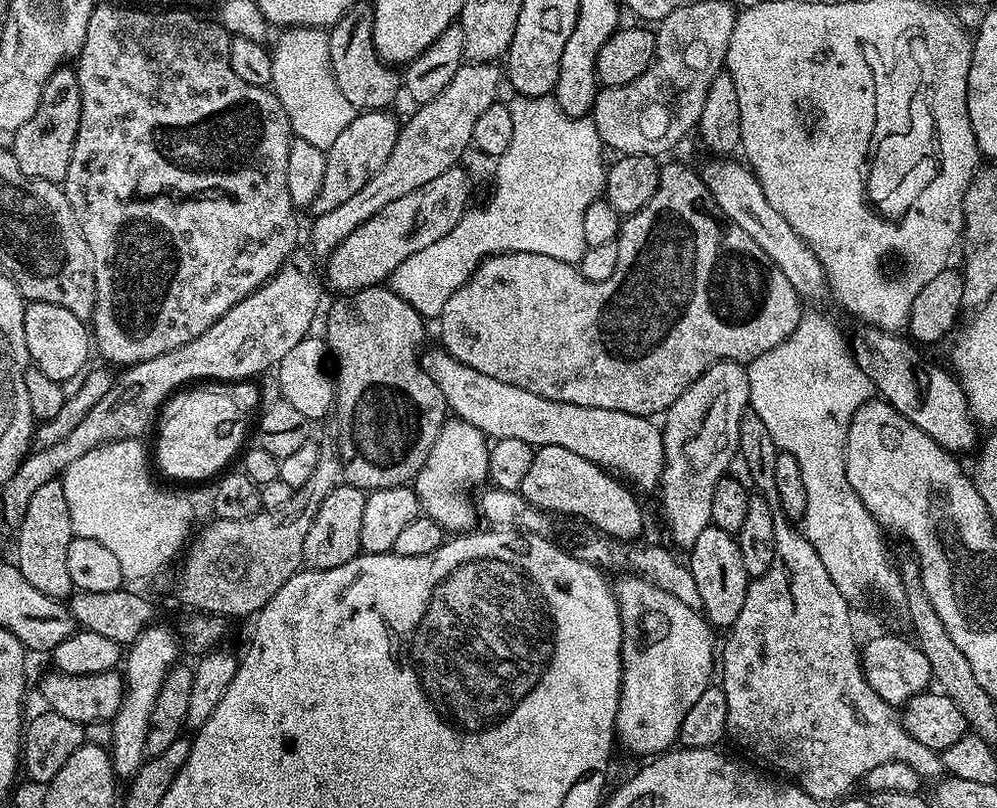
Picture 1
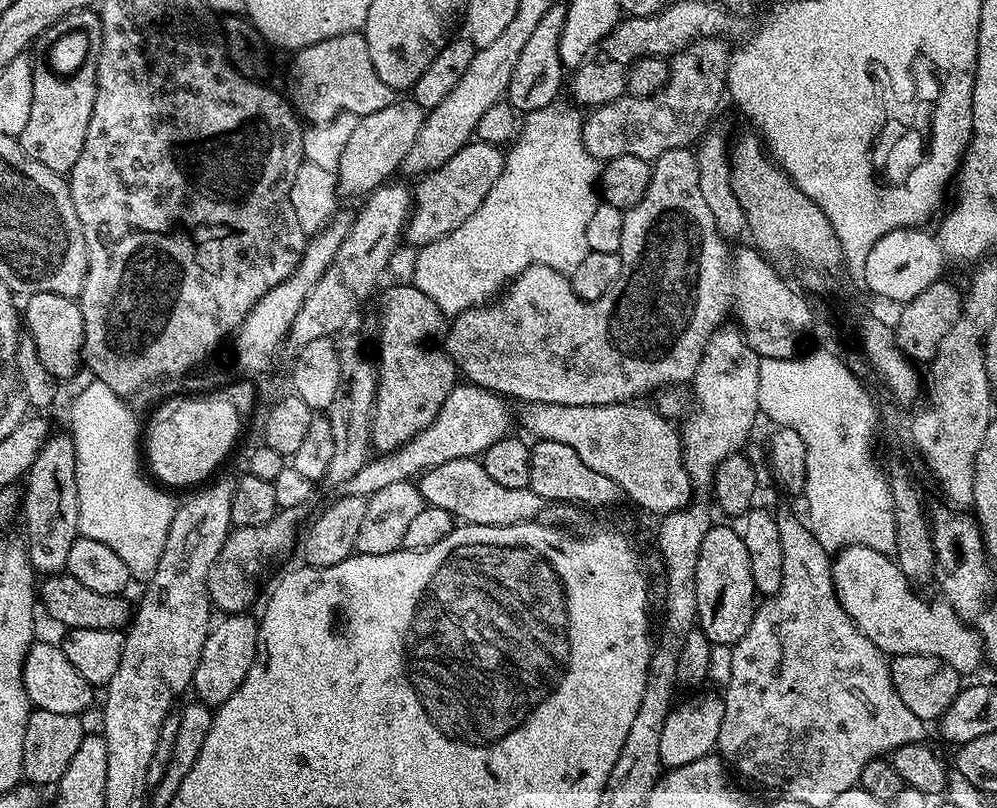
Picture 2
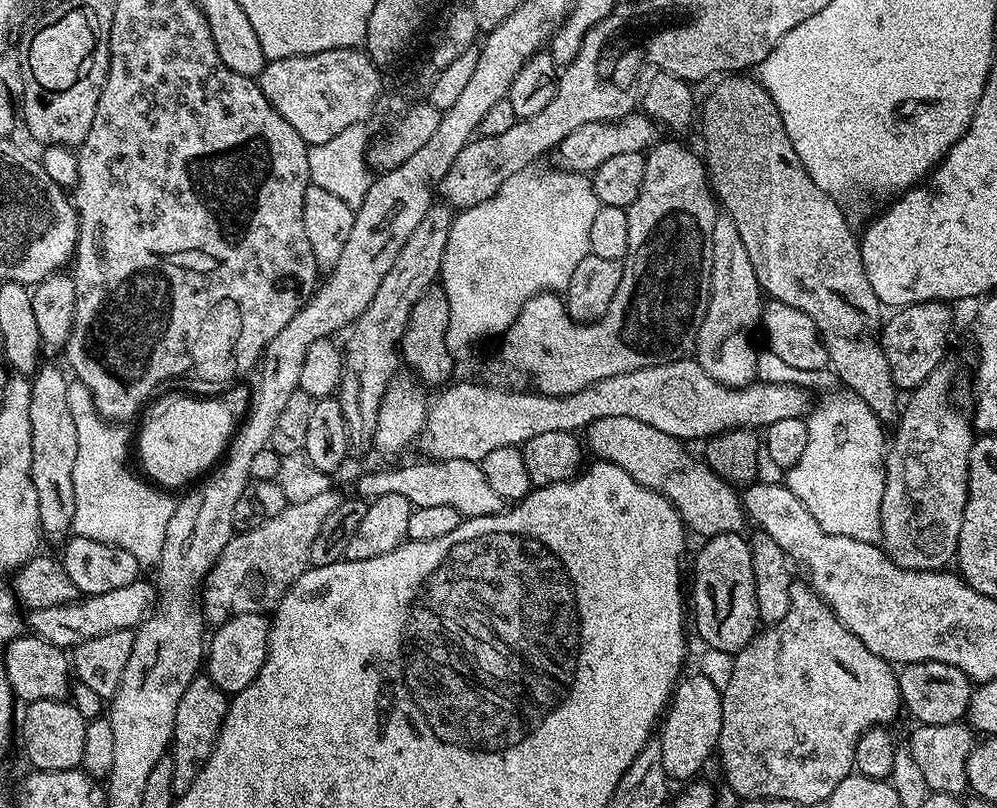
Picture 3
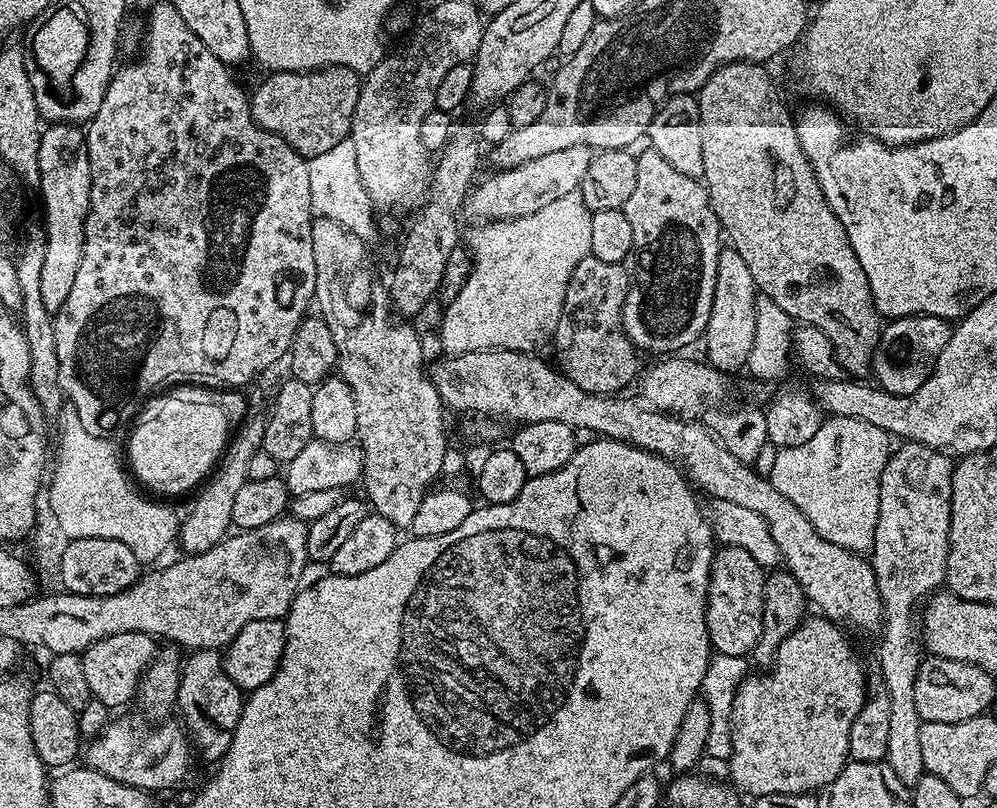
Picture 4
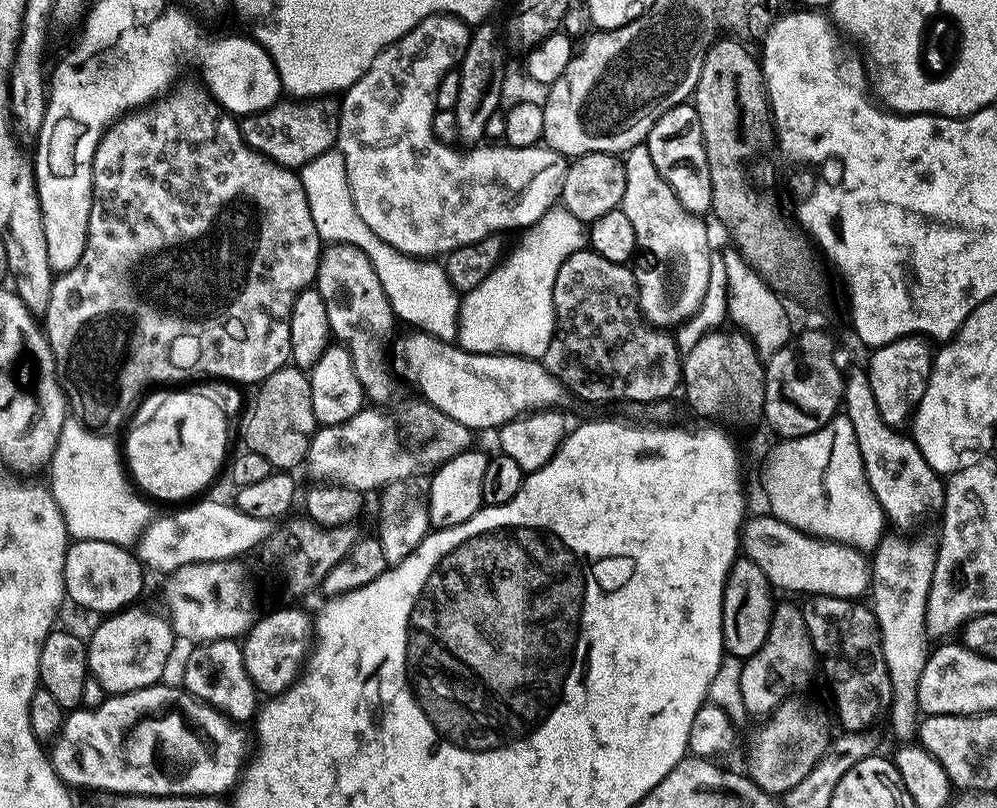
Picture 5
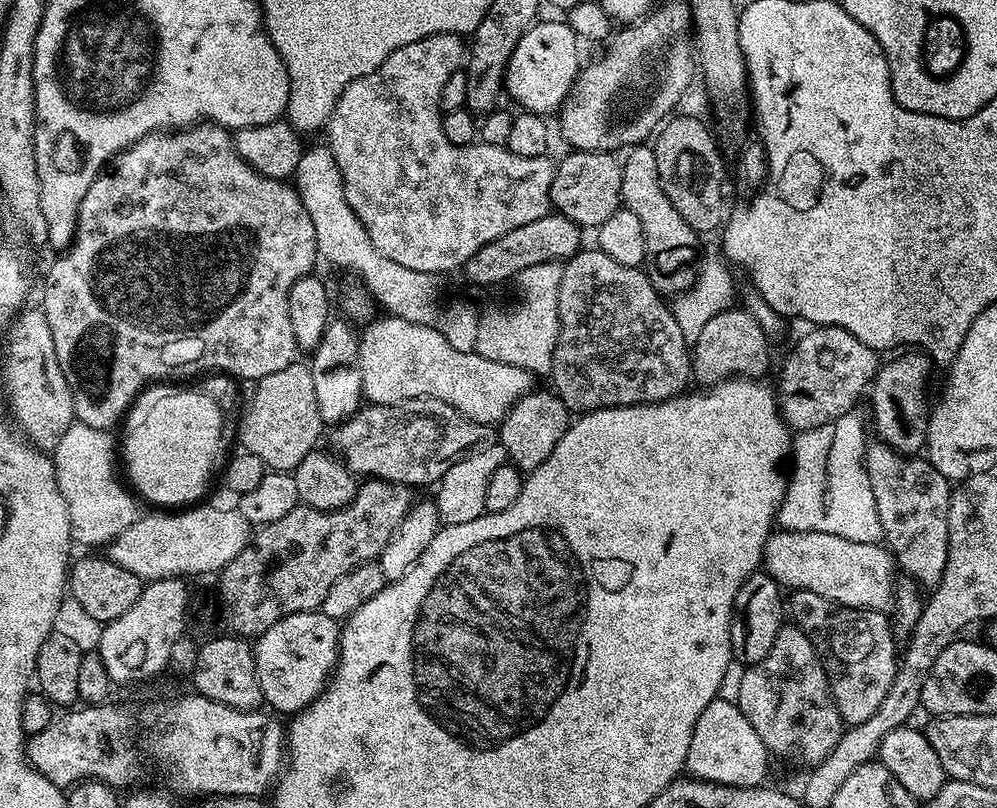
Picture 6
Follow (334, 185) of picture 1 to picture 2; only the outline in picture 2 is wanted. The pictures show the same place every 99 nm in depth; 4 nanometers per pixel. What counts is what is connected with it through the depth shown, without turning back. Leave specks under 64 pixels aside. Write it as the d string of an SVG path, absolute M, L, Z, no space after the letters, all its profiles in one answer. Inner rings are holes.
M394 102L386 106L386 110L374 110L374 114L359 117L335 170L339 191L345 197L363 197L380 185L389 183L395 177L392 175L401 171L406 154L410 154L414 146L414 138L418 138L418 130L422 130L425 115L425 109L414 103Z

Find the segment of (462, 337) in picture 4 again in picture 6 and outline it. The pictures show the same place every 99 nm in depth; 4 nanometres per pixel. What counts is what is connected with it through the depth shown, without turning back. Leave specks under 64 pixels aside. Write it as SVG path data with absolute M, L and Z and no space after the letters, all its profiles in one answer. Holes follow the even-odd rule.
M542 262L520 272L520 305L517 308L496 308L488 316L488 326L481 327L476 350L490 362L506 362L531 372L533 377L547 377L552 371L552 355L556 349L556 311L562 267L556 262Z

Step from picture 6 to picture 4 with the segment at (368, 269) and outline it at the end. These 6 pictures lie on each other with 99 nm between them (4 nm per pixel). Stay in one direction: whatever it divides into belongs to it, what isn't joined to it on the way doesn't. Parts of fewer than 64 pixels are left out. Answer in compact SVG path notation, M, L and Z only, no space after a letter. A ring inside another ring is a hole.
M352 139L338 142L326 150L326 154L318 154L308 160L310 170L310 202L316 216L325 216L340 226L346 226L358 238L372 242L376 236L376 222L372 218L374 209L370 194L366 194L366 186L362 186L362 174L358 174L358 153L354 150Z

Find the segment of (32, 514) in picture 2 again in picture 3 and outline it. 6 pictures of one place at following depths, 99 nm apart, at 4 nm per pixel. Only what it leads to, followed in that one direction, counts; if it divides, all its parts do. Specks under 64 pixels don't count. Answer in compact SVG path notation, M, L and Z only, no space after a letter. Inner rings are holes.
M41 363L31 377L32 389L28 392L26 410L30 414L30 474L34 478L34 490L38 490L38 518L40 530L45 537L63 541L72 532L74 518L74 458L78 456L78 429L70 414L70 402L66 398L69 377L59 372L52 364Z

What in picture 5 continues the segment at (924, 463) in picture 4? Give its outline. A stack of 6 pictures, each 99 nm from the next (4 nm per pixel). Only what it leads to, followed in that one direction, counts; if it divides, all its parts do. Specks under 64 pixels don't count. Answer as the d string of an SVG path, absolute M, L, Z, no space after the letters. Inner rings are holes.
M884 535L870 556L870 607L880 627L882 658L886 658L892 687L892 705L886 713L886 724L888 720L900 742L915 741L920 731L918 682L922 679L922 670L926 670L930 651L926 610L935 565L936 544L911 540L908 536Z

